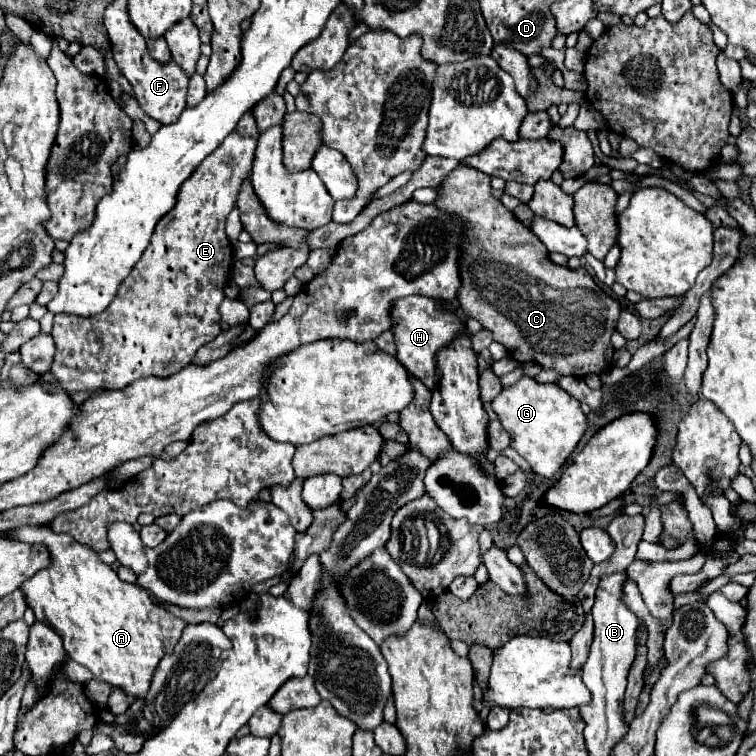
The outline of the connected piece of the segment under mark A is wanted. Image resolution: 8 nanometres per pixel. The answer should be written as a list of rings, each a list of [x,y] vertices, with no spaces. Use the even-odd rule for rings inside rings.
[[[22,526],[20,530],[10,530],[6,534],[28,544],[44,544],[50,550],[52,566],[40,570],[38,580],[28,580],[22,584],[24,594],[28,594],[28,606],[34,610],[36,620],[48,622],[56,634],[60,634],[70,660],[86,666],[98,680],[110,684],[112,688],[120,688],[132,698],[144,698],[150,690],[152,676],[160,660],[174,652],[186,622],[170,614],[164,606],[156,606],[156,602],[148,598],[148,592],[140,590],[138,584],[120,580],[116,570],[104,564],[90,546],[82,546],[68,534],[56,534],[48,526]]]

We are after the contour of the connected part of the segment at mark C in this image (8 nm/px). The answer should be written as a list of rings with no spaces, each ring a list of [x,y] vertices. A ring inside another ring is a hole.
[[[458,166],[444,186],[444,198],[436,202],[440,210],[448,210],[450,214],[458,214],[470,222],[470,236],[464,242],[464,252],[460,260],[460,276],[464,280],[464,288],[460,288],[460,312],[466,318],[474,318],[482,324],[482,328],[490,330],[494,340],[500,342],[510,358],[518,364],[534,362],[544,370],[556,370],[558,374],[584,378],[592,372],[602,374],[614,366],[614,352],[610,338],[616,332],[616,322],[622,312],[620,300],[608,296],[588,274],[586,268],[570,270],[568,266],[558,266],[552,262],[548,248],[532,234],[528,226],[514,218],[514,214],[504,208],[504,204],[492,196],[490,176],[468,168]]]

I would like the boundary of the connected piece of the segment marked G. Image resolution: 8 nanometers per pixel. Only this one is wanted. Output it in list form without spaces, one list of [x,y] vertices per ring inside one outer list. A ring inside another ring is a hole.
[[[522,378],[514,386],[504,388],[494,398],[492,408],[510,434],[510,446],[544,478],[554,478],[560,472],[588,428],[588,420],[574,396],[558,384],[538,384],[534,378]]]

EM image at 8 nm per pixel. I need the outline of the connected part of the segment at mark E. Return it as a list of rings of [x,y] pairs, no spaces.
[[[248,110],[240,118],[238,126],[224,138],[220,148],[208,154],[192,172],[188,182],[180,186],[176,206],[160,220],[148,250],[144,250],[140,262],[136,262],[132,272],[122,280],[116,298],[104,312],[92,318],[82,318],[76,314],[54,316],[52,336],[56,342],[56,358],[50,370],[60,384],[70,388],[70,392],[88,388],[126,388],[138,378],[172,376],[188,366],[196,352],[220,334],[218,306],[224,300],[224,288],[230,280],[230,266],[234,258],[224,224],[226,216],[236,206],[242,182],[252,174],[258,138],[260,130],[256,126],[256,118],[252,110]]]

